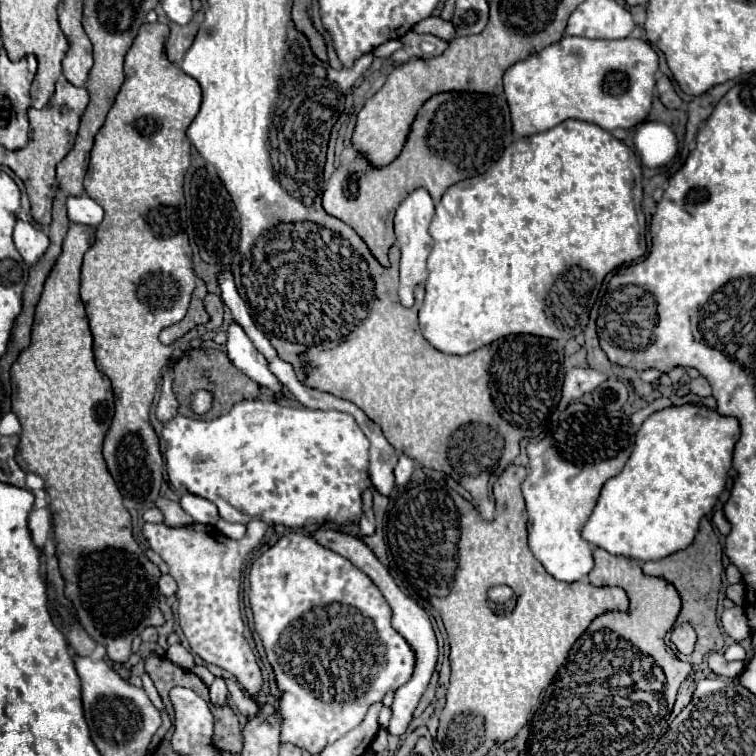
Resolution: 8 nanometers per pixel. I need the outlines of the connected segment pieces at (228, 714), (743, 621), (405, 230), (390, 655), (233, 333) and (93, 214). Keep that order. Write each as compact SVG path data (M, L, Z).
M211 705L211 711L215 717L213 747L219 751L241 753L243 735L241 735L241 727L239 727L239 717L231 711L229 705L223 705L223 707Z
M731 607L731 609L725 609L723 615L721 615L721 623L723 623L723 629L735 639L735 641L743 641L751 635L751 629L747 625L747 617L745 617L745 611L743 607Z
M415 189L409 193L395 213L395 237L401 247L401 283L399 283L399 299L403 307L413 307L413 289L415 285L427 279L427 257L433 247L433 237L429 235L429 225L435 215L433 199L425 189Z
M287 533L283 537L279 537L279 541L267 549L253 565L251 565L251 573L249 573L249 581L251 581L251 593L249 593L249 605L253 611L253 623L255 623L255 631L265 647L267 653L267 661L271 663L273 671L275 671L275 679L277 679L277 687L281 691L281 699L279 699L279 715L281 715L281 741L289 741L301 749L307 749L311 755L321 753L327 745L335 743L341 735L349 733L353 727L357 727L361 723L361 719L365 717L365 711L383 699L383 695L391 689L397 689L401 685L405 685L409 681L409 675L413 673L413 651L411 647L405 643L405 639L391 627L391 607L385 603L385 597L381 595L381 591L377 591L375 583L361 571L357 571L357 567L353 567L353 563L345 557L341 557L339 553L319 545L313 537L301 535L301 533Z
M231 323L227 337L229 337L227 353L231 363L247 377L251 377L257 385L267 387L269 391L281 395L283 393L281 381L267 369L265 357L253 347L253 343L249 343L249 337L243 333L243 329L237 323Z
M69 197L67 199L67 217L71 223L81 223L89 227L97 227L103 219L103 209L91 197Z

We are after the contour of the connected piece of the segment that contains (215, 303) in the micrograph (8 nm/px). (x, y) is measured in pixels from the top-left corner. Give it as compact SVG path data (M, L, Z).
M207 295L205 297L205 311L209 313L213 329L219 329L223 325L223 313L225 313L225 305L223 305L221 297L219 295Z

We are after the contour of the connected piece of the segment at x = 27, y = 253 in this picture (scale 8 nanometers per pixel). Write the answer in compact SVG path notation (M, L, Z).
M17 221L13 243L27 265L35 265L49 247L49 237L29 221Z

